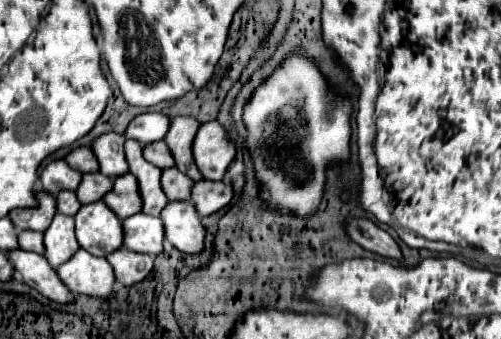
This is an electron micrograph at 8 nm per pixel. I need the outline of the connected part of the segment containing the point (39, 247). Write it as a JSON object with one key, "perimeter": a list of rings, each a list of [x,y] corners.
{"perimeter":[[[35,230],[19,232],[19,248],[43,254],[43,234],[39,234]]]}

